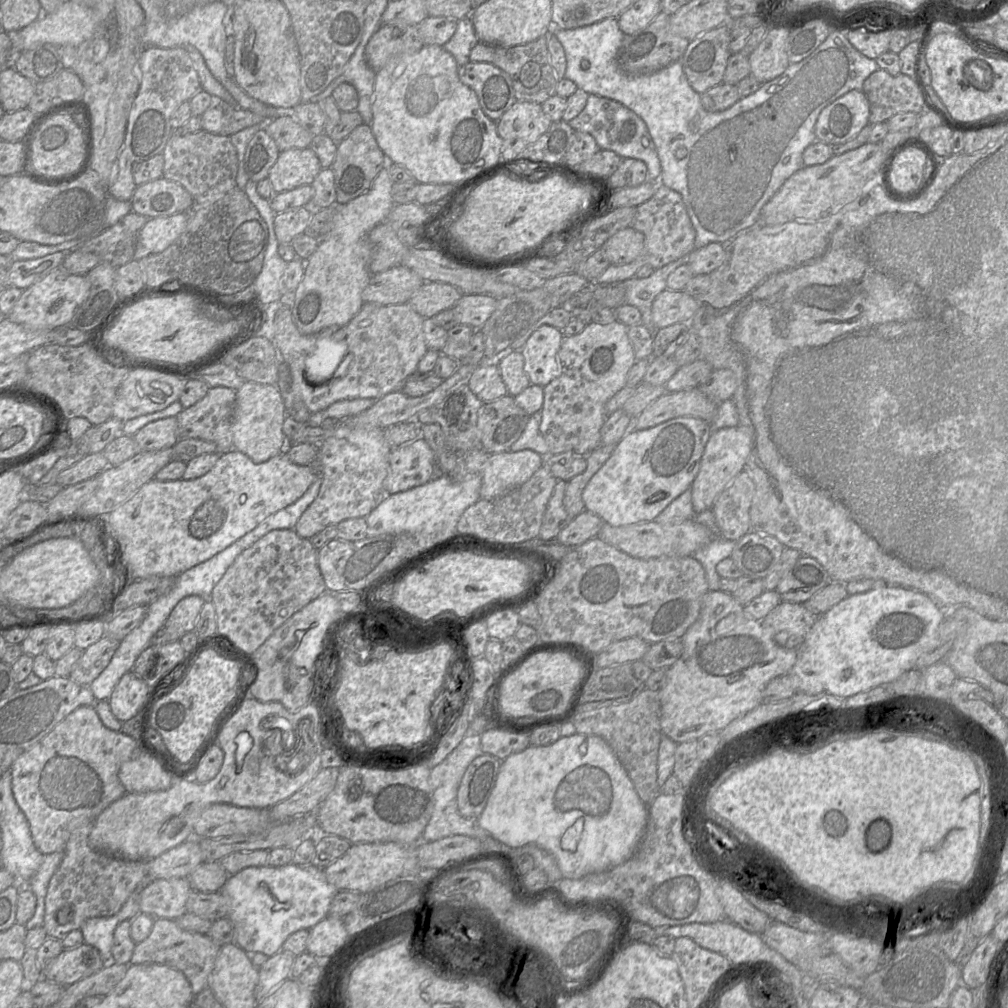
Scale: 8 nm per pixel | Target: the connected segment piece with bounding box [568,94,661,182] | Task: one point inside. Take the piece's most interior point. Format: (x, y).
(616, 128)

